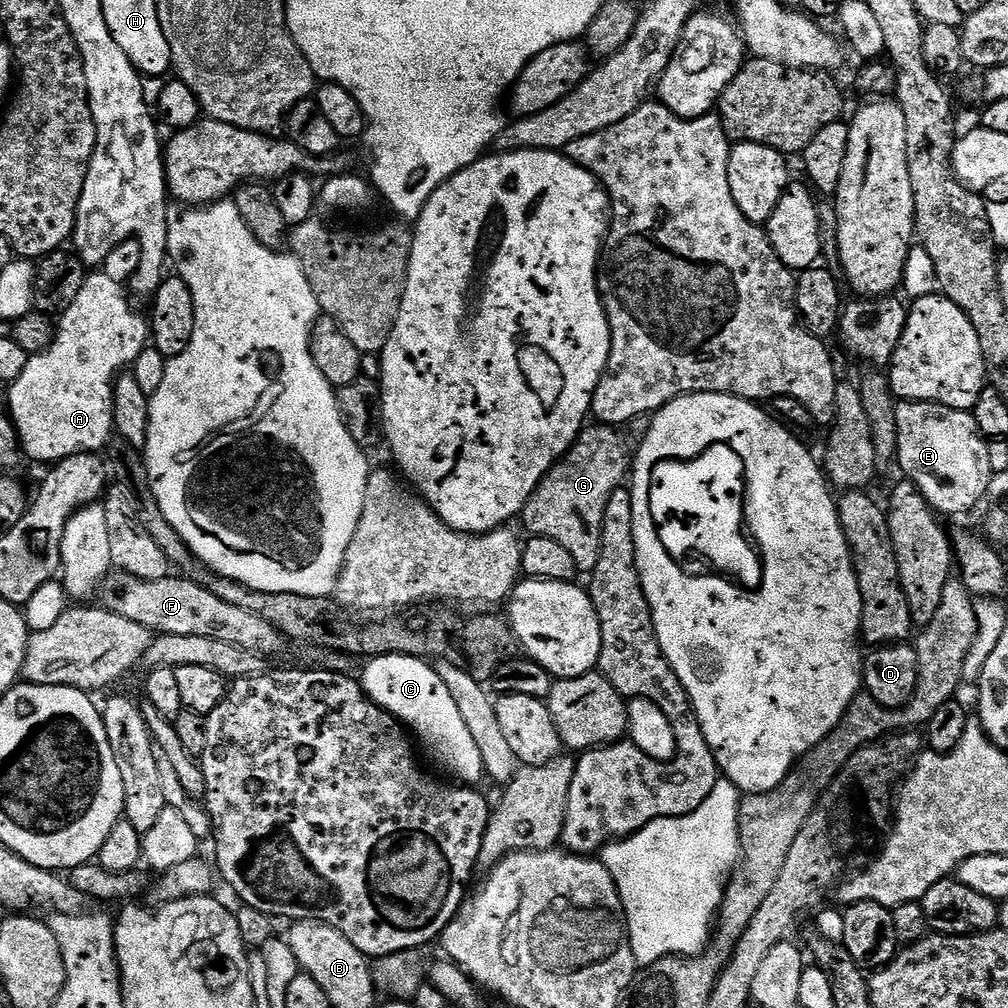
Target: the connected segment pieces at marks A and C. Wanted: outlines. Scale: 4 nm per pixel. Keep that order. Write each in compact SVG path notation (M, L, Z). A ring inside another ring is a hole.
M96 270L85 275L78 298L59 317L56 338L43 352L29 355L26 370L7 389L8 411L16 423L16 433L29 461L41 460L44 466L57 460L65 460L83 452L103 453L108 439L113 439L112 403L116 378L121 372L131 369L138 354L149 347L150 324L132 305L133 297L112 276Z
M374 656L365 664L368 665L362 675L364 693L382 710L395 716L419 743L421 740L440 759L441 766L457 776L453 776L457 781L468 786L479 785L479 780L486 776L482 753L435 667L418 656Z

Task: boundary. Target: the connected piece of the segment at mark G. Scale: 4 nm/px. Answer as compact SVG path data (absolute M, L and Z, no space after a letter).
M599 422L593 425L581 431L572 449L551 468L522 513L522 521L532 536L554 538L572 555L584 574L592 573L594 566L598 566L606 502L629 479L634 459L633 445L628 445L629 437L624 437L619 427Z

